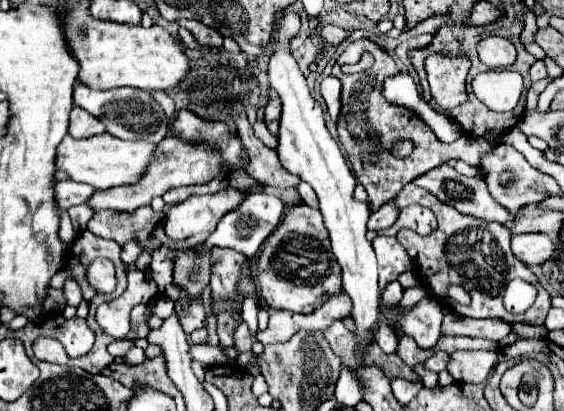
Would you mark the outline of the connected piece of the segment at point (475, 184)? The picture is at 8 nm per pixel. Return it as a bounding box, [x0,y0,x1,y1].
[415,164,513,224]

